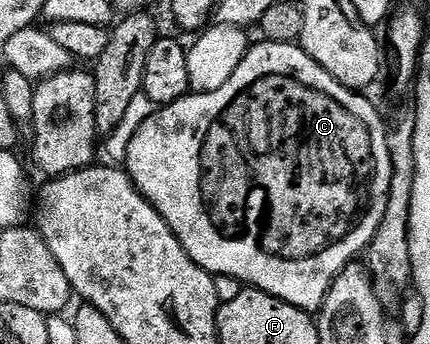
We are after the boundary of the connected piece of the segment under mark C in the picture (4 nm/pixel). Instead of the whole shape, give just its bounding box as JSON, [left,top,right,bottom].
[125,40,392,311]

